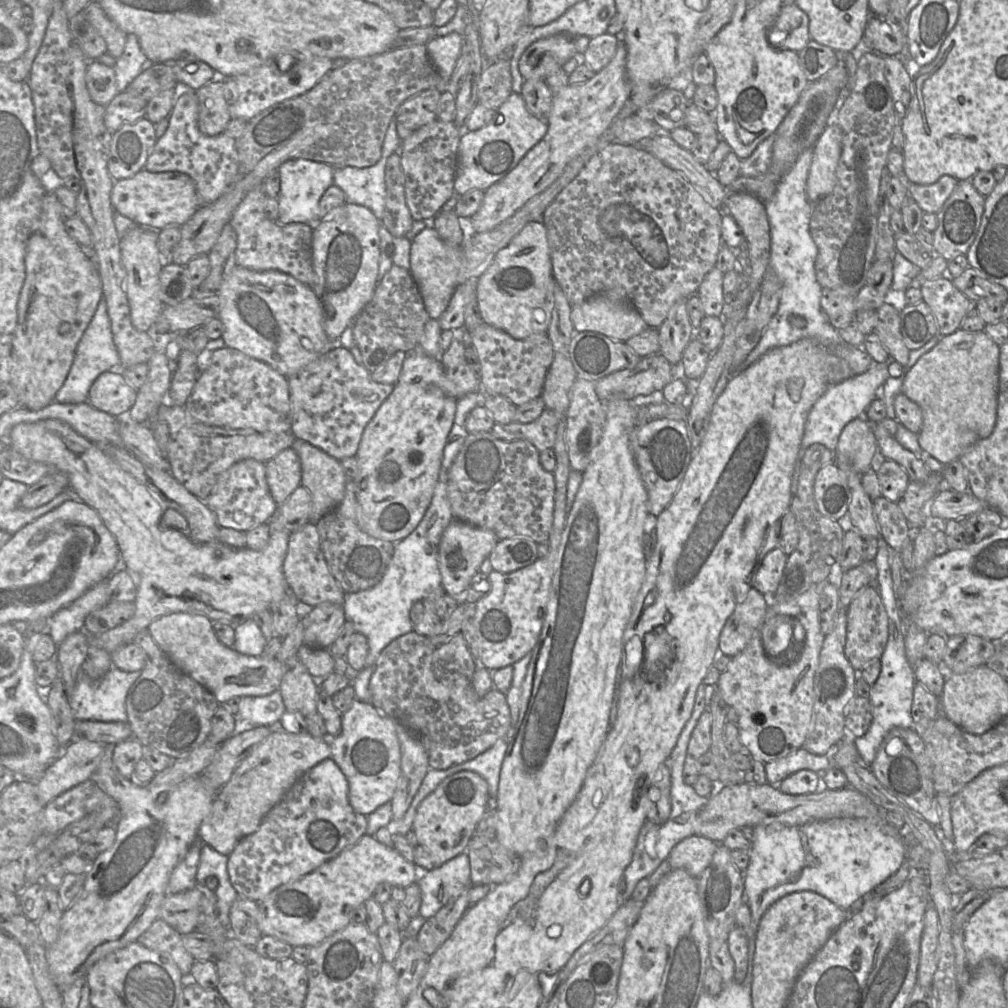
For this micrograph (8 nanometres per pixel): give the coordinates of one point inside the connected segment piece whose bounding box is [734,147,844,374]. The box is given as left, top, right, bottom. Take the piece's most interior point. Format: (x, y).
(793, 252)

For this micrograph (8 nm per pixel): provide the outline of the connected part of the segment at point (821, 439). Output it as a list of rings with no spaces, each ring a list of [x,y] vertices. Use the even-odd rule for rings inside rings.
[[[890,356],[886,362],[872,362],[865,372],[831,385],[818,398],[808,413],[801,442],[802,449],[819,443],[835,452],[839,436],[846,424],[864,415],[870,402],[877,398],[877,391],[890,377],[888,366],[892,361],[894,359]]]

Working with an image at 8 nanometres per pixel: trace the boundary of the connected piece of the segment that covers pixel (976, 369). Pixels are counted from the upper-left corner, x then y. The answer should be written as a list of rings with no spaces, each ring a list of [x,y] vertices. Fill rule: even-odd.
[[[958,329],[944,335],[914,366],[904,374],[902,394],[922,410],[923,422],[917,434],[920,447],[939,462],[953,462],[975,442],[989,437],[996,425],[999,390],[999,349],[984,331],[968,332]]]

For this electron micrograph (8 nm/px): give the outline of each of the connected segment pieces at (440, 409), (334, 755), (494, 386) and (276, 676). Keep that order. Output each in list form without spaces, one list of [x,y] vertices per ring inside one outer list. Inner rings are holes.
[[[416,349],[416,352],[414,353],[413,351],[409,351],[406,353],[407,356],[403,363],[399,378],[396,384],[394,385],[392,393],[380,405],[380,407],[376,411],[374,416],[371,418],[371,420],[367,423],[363,431],[357,453],[354,456],[359,465],[359,475],[355,479],[349,479],[353,480],[357,485],[357,522],[359,526],[370,536],[381,540],[390,541],[392,543],[399,542],[405,537],[407,537],[417,527],[419,522],[422,520],[427,508],[430,505],[435,487],[439,480],[443,451],[447,443],[449,432],[454,422],[458,401],[456,398],[454,398],[457,393],[457,388],[454,383],[448,379],[440,359],[427,355],[420,349]]]
[[[354,700],[351,708],[341,715],[341,722],[342,731],[330,744],[331,759],[338,765],[348,781],[350,805],[356,812],[366,816],[380,805],[390,802],[396,790],[401,773],[401,749],[397,736],[400,723],[376,709],[372,704],[358,700]]]
[[[482,323],[469,335],[479,358],[479,379],[484,393],[502,395],[515,406],[541,396],[555,354],[547,333],[535,333],[518,340],[502,330]]]
[[[171,613],[150,623],[147,631],[170,662],[205,687],[219,704],[232,698],[265,696],[279,691],[289,665],[275,657],[247,656],[224,646],[216,637],[211,621],[199,614]]]

